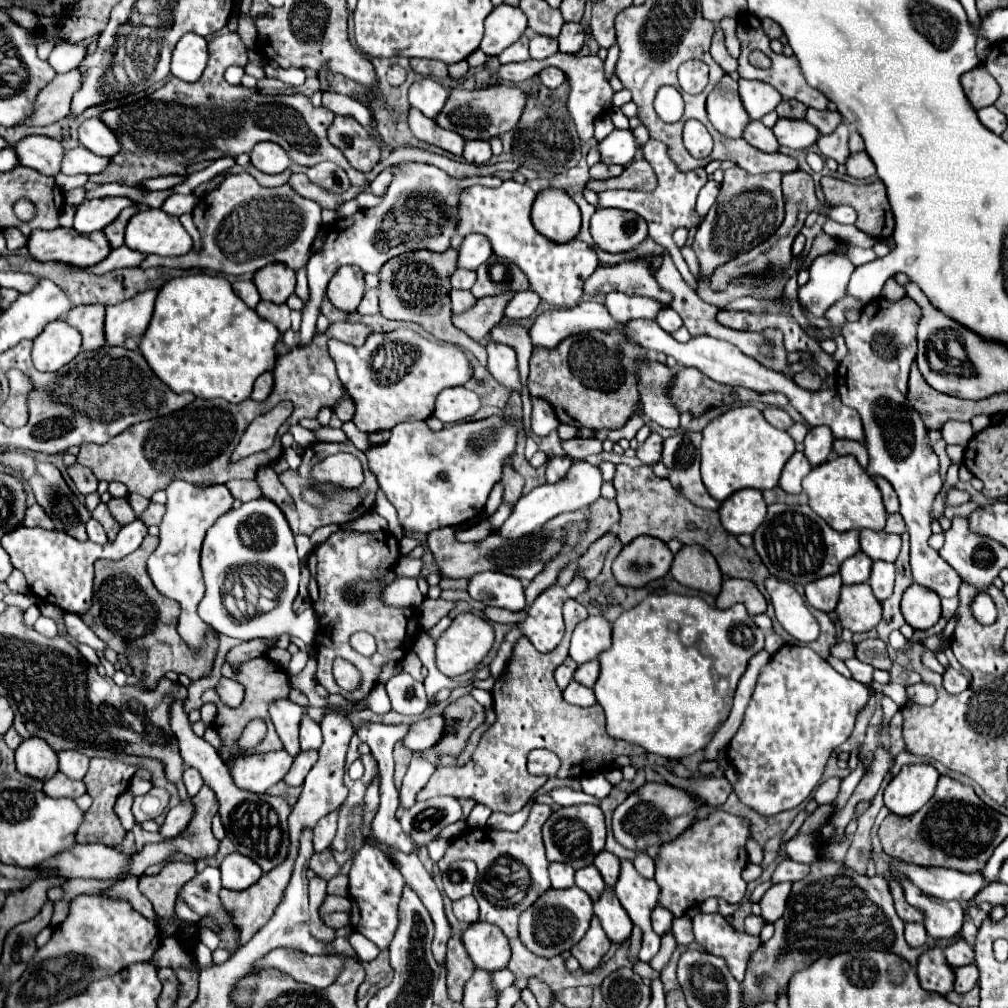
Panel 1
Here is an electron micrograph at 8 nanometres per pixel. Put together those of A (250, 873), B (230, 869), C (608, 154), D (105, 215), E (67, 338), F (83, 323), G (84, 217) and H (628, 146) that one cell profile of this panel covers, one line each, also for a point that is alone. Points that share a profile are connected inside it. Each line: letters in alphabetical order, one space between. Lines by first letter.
A B
C H
D G
E
F

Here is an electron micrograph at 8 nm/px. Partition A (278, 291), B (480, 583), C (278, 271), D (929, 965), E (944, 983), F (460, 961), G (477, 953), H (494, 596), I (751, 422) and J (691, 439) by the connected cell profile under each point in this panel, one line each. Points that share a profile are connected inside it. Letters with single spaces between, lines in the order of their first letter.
A C
B H
D E
F
G
I
J

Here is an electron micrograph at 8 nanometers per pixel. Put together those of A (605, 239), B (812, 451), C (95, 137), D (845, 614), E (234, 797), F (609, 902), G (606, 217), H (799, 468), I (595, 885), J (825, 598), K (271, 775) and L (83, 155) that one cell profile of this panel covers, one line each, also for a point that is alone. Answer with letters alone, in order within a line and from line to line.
A G
B
C
D
E
F
H
I
J
K
L

